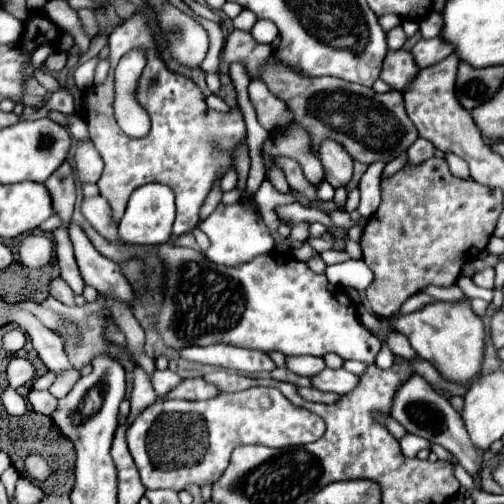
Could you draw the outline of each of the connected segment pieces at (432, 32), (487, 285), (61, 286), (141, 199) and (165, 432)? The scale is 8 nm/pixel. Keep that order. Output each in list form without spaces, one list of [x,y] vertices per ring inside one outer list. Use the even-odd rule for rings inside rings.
[[[432,11],[428,17],[424,17],[420,21],[420,33],[422,33],[424,39],[438,37],[440,35],[440,29],[442,29],[442,17],[436,11]]]
[[[484,269],[480,273],[476,273],[472,277],[472,281],[478,285],[478,287],[484,287],[484,289],[494,289],[494,269]]]
[[[56,277],[56,279],[50,283],[50,295],[56,297],[58,301],[62,301],[64,305],[70,305],[70,307],[76,305],[76,303],[74,303],[74,299],[76,299],[74,291],[72,291],[60,277]]]
[[[148,183],[140,189],[136,189],[130,195],[126,213],[118,225],[120,239],[126,243],[138,243],[138,245],[158,245],[166,243],[172,235],[174,225],[174,193],[162,183]]]
[[[250,387],[238,393],[220,393],[208,401],[156,401],[136,417],[126,441],[146,489],[182,491],[188,483],[214,483],[238,445],[302,445],[320,439],[325,428],[321,417],[296,407],[279,390]]]

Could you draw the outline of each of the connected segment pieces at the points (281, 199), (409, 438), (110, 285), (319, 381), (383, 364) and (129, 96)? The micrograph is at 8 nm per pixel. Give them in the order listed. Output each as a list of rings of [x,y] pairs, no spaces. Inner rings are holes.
[[[268,179],[262,181],[260,189],[256,191],[254,200],[257,203],[258,210],[262,213],[262,217],[270,233],[274,239],[274,245],[282,245],[284,238],[278,233],[278,227],[281,222],[276,217],[276,207],[282,207],[282,205],[290,205],[290,203],[298,203],[298,199],[294,195],[286,195],[286,193],[280,193],[272,187],[272,183]],[[276,205],[276,207],[274,207]]]
[[[406,433],[406,435],[400,439],[400,447],[402,447],[402,453],[408,453],[410,457],[414,457],[420,449],[430,449],[430,443],[428,443],[427,439],[416,437],[416,435],[412,435],[412,433]]]
[[[70,223],[68,233],[70,233],[74,257],[80,267],[84,283],[92,285],[98,293],[114,295],[130,305],[132,303],[132,287],[126,281],[126,277],[122,275],[120,267],[94,249],[94,245],[90,243],[90,239],[86,237],[86,233],[82,231],[82,227],[78,223]]]
[[[324,369],[322,373],[318,373],[316,377],[310,377],[312,385],[320,391],[330,391],[330,393],[338,393],[338,395],[346,395],[352,389],[358,387],[360,377],[346,371],[346,369]]]
[[[380,333],[375,335],[382,343],[382,351],[380,351],[380,353],[378,353],[378,357],[376,357],[376,365],[378,365],[380,369],[390,369],[390,367],[392,367],[392,363],[394,363],[394,355],[392,355],[392,351],[388,349],[384,335]]]
[[[130,51],[120,59],[114,75],[114,89],[116,89],[116,99],[114,99],[114,115],[118,125],[130,135],[130,137],[144,137],[151,128],[150,118],[142,109],[142,105],[136,101],[136,89],[138,89],[138,79],[140,73],[146,65],[144,51]]]

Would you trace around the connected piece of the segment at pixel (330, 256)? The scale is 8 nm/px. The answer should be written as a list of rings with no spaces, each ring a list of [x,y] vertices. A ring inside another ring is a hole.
[[[330,249],[330,251],[322,251],[322,253],[320,253],[320,257],[324,259],[324,263],[326,263],[326,265],[342,263],[342,261],[348,261],[348,259],[350,259],[346,251],[340,251],[340,253],[338,253],[338,251],[332,251],[332,249]]]

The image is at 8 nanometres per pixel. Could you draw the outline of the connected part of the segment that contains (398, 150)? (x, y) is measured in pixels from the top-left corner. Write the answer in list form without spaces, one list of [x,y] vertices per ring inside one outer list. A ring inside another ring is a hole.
[[[234,29],[228,35],[224,59],[228,63],[244,63],[250,77],[264,77],[268,89],[288,103],[294,113],[294,121],[308,129],[314,151],[324,137],[332,137],[334,141],[340,141],[354,159],[372,165],[376,161],[388,163],[400,157],[418,139],[416,127],[408,119],[398,91],[380,95],[370,87],[340,81],[336,77],[300,77],[298,73],[292,73],[292,69],[284,69],[284,65],[272,65],[272,47],[258,43],[248,31],[240,29]]]

